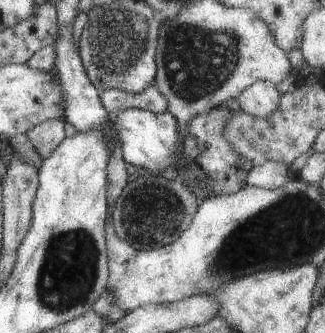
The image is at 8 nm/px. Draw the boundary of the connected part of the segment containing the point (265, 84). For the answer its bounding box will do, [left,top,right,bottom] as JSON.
[236,80,279,118]

